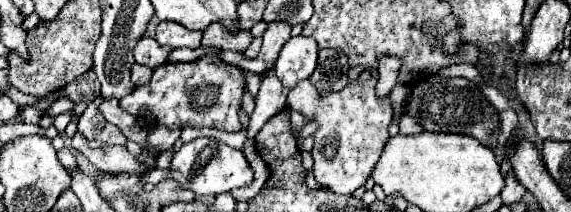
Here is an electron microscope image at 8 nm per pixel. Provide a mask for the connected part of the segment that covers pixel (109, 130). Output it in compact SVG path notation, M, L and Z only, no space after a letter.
M90 102L88 108L84 110L84 114L80 116L78 120L78 132L82 136L88 136L88 138L94 138L94 140L100 140L100 142L121 142L121 145L125 146L127 143L126 137L110 122L104 120L104 116L98 112L98 106L96 102Z

